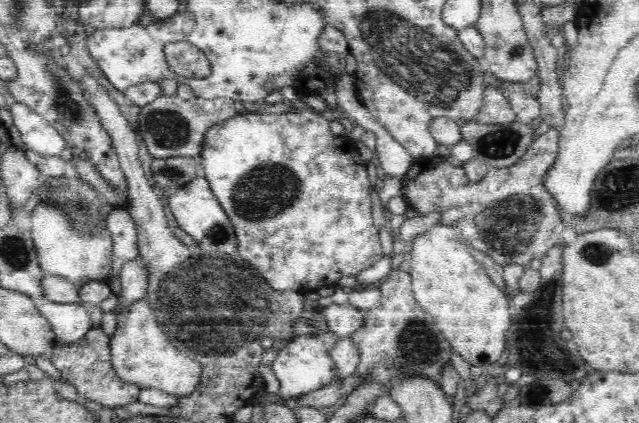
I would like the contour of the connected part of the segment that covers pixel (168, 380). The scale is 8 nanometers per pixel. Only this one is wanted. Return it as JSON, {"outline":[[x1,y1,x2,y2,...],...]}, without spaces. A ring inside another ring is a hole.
{"outline":[[146,298,135,301,125,314,117,316,117,328,109,337,113,370,128,384,165,391,180,397,191,395,201,378,201,365,178,349,164,330]]}

